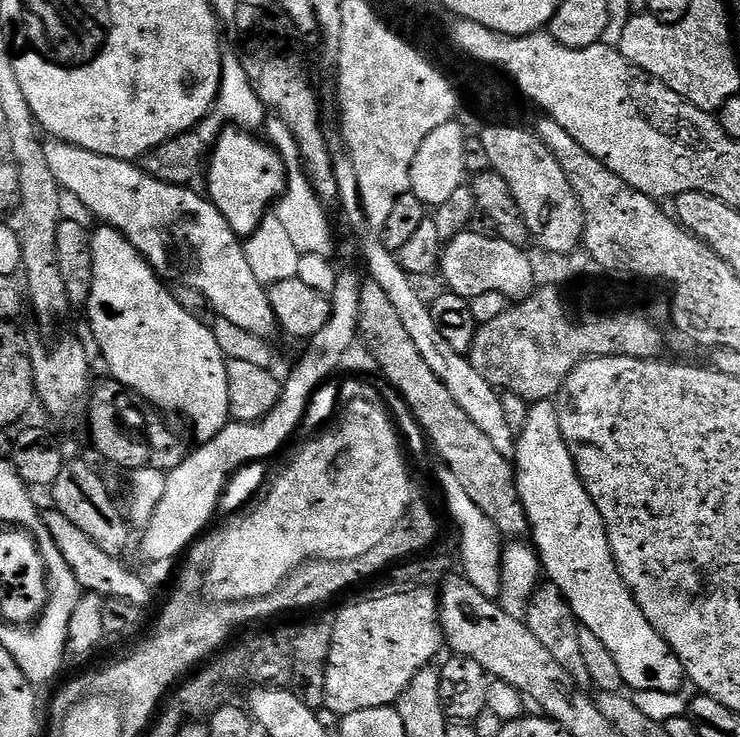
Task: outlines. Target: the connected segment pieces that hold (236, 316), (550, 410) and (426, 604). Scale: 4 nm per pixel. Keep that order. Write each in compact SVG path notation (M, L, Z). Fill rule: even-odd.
M49 139L45 143L44 149L46 150L46 162L50 166L52 173L54 173L54 178L60 184L61 189L77 196L86 205L86 210L90 210L97 221L100 220L99 223L101 225L121 232L130 242L130 246L134 246L134 250L138 250L138 254L142 254L142 258L155 270L157 276L168 282L181 280L182 283L188 284L184 286L187 286L191 291L201 292L207 298L209 306L211 306L213 313L219 319L226 322L234 322L234 326L239 326L242 330L250 330L252 334L258 334L265 338L272 338L272 335L278 332L274 306L270 306L270 298L268 297L266 285L262 281L259 281L257 275L253 273L253 268L250 267L250 263L248 263L247 256L244 253L245 245L242 243L241 237L236 235L236 232L230 226L230 222L226 222L226 218L222 218L222 214L214 207L207 195L200 193L199 196L199 191L196 188L183 188L177 184L162 182L131 160L119 160L118 158L110 158L102 154L94 154L90 150L82 150L81 148L75 148L72 144L66 144L63 140Z
M537 400L529 407L526 426L516 438L514 457L518 494L526 510L530 540L536 549L536 555L540 558L543 575L554 586L558 586L558 590L562 590L581 625L589 628L594 638L598 638L598 642L602 642L602 646L610 650L614 662L618 662L618 674L622 674L625 685L633 693L678 691L686 683L682 662L660 635L660 631L650 626L646 614L642 614L638 602L633 598L622 574L616 568L616 559L610 550L602 514L598 506L594 506L578 474L574 458L562 438L560 412L557 405L556 408L554 405L552 400Z
M431 587L391 591L392 592L386 593L385 596L376 596L373 600L360 600L357 604L348 604L337 614L336 620L333 619L331 621L332 645L330 646L328 665L326 666L326 698L324 699L324 707L334 710L334 714L338 718L346 714L354 714L354 710L387 708L395 705L396 701L400 699L400 695L406 690L406 686L410 686L414 674L418 674L418 670L429 667L429 665L435 661L432 659L439 654L440 648L443 649L445 647L444 629L442 627L442 609L437 593L433 591Z

